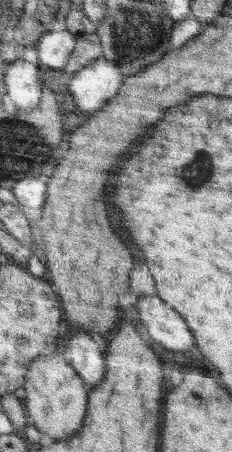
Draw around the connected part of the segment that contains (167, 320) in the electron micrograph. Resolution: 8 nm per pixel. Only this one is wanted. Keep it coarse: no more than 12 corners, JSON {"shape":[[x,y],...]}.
{"shape":[[157,296],[135,306],[140,327],[171,350],[193,346],[185,320]]}

